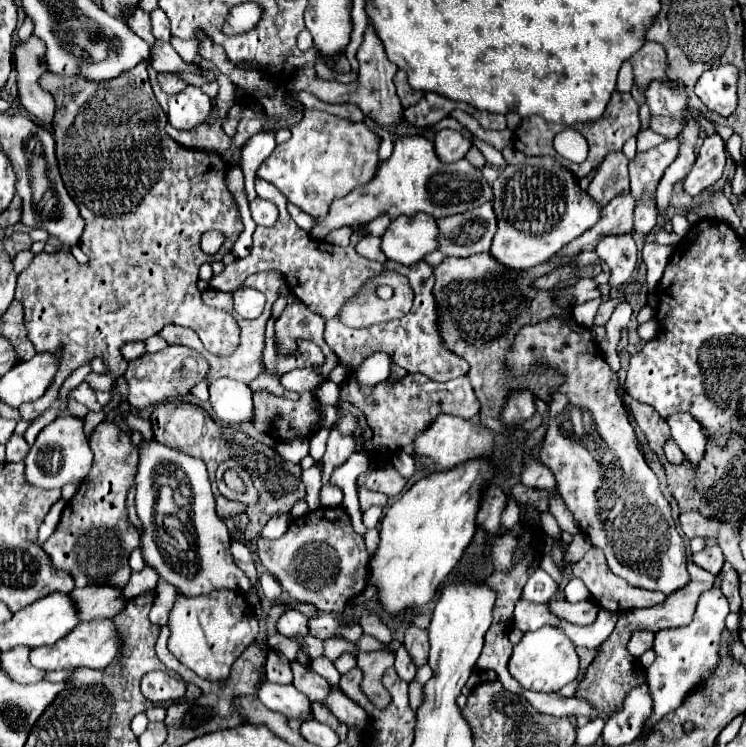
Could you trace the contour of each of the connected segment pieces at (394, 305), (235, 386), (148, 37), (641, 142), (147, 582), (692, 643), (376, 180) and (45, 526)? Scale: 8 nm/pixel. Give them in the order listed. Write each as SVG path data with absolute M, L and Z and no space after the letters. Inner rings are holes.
M384 270L378 276L368 278L361 293L347 301L340 310L340 322L352 328L366 328L366 326L402 318L412 308L412 286L404 280L398 272ZM378 284L390 284L396 296L389 300L378 300L374 296L374 288Z
M220 378L210 384L210 402L214 418L224 424L250 422L252 416L252 390L248 384L232 378Z
M130 8L126 10L126 22L128 26L148 42L148 46L152 48L156 44L156 38L152 34L152 22L150 22L150 14L144 12L142 8Z
M646 128L646 130L640 132L640 138L638 138L638 150L640 150L640 152L642 152L642 150L648 150L648 148L652 148L652 146L662 144L664 140L666 140L666 136L654 134L650 128Z
M144 568L140 572L132 572L128 584L124 586L124 596L126 598L134 598L138 594L144 594L148 590L154 590L158 584L158 576L154 570L150 568Z
M714 586L712 590L708 590L700 596L696 614L688 626L656 632L656 640L654 640L656 660L646 670L646 682L648 682L650 694L654 698L654 712L646 720L646 728L656 724L668 712L674 712L678 706L682 706L686 696L690 696L690 692L694 692L700 684L706 684L706 678L712 676L712 672L716 672L716 664L720 662L720 654L718 654L720 652L720 634L724 630L724 620L726 620L728 612L730 612L728 600Z
M400 136L394 140L392 156L386 162L378 164L374 178L368 184L362 184L360 188L352 190L348 196L334 200L328 216L316 220L314 228L310 230L310 236L314 236L316 240L324 240L330 230L342 226L358 226L382 214L390 216L390 220L396 220L396 216L400 214L414 216L418 212L428 212L436 218L446 218L478 208L488 200L492 200L492 188L488 188L488 182L474 166L470 166L466 158L454 164L442 164L436 156L434 144L428 138Z
M58 500L58 502L50 508L50 512L46 514L46 518L44 518L42 526L40 526L40 534L38 534L38 542L40 542L40 544L44 544L44 540L54 532L62 510L64 510L64 500Z

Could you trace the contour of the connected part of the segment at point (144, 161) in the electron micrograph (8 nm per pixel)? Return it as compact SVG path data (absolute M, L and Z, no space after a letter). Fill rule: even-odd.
M146 60L110 82L90 84L82 78L58 78L54 74L44 74L40 78L40 86L56 100L56 118L52 122L56 160L64 186L86 220L82 250L88 252L90 262L78 264L70 252L40 252L34 256L30 266L18 274L16 300L20 300L24 306L28 338L34 342L36 352L52 352L64 362L46 394L36 402L20 406L22 420L34 420L42 416L56 402L60 387L72 370L87 364L94 356L100 356L108 364L110 372L91 372L85 381L93 390L109 392L112 378L122 376L126 370L126 362L120 356L122 344L146 340L158 334L164 326L176 324L196 330L204 348L218 356L232 354L240 336L236 320L228 312L212 310L202 304L200 290L196 288L200 264L220 260L226 252L230 252L234 240L244 230L236 200L232 200L232 192L228 192L228 186L224 184L224 176L230 168L228 162L218 152L186 148L166 134L166 114L148 82ZM208 230L218 230L224 234L222 250L218 250L214 256L204 254L200 248L200 238Z

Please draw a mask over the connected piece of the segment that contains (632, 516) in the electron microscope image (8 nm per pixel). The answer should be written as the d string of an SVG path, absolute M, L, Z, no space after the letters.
M548 318L544 322L524 326L514 340L512 352L506 356L506 364L512 376L526 374L532 364L548 364L566 374L564 386L554 394L550 404L550 426L540 452L542 462L554 472L556 488L562 494L568 510L574 514L580 530L590 538L594 546L600 546L606 554L608 566L616 576L622 576L630 586L654 590L670 596L684 588L690 580L686 572L686 548L684 540L676 532L670 516L670 504L660 492L656 474L646 464L642 452L636 448L636 434L628 422L626 408L618 396L618 374L606 364L598 344L590 330L576 322L564 322L560 318Z

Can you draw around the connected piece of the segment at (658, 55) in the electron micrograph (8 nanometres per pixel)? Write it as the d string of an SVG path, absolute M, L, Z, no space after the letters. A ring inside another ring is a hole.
M644 42L642 48L629 61L634 68L634 82L640 90L644 90L650 80L668 80L666 54L664 48L656 42Z

